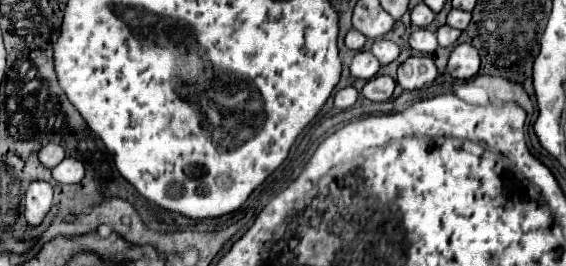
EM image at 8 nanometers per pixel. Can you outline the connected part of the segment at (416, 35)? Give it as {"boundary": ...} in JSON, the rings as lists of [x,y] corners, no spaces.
{"boundary":[[[418,29],[412,33],[410,37],[410,47],[414,51],[420,51],[420,53],[434,53],[436,47],[438,47],[438,41],[436,41],[436,33],[434,31],[428,31],[428,29]]]}

